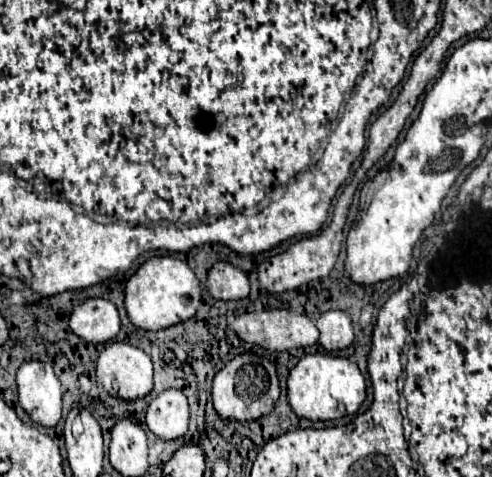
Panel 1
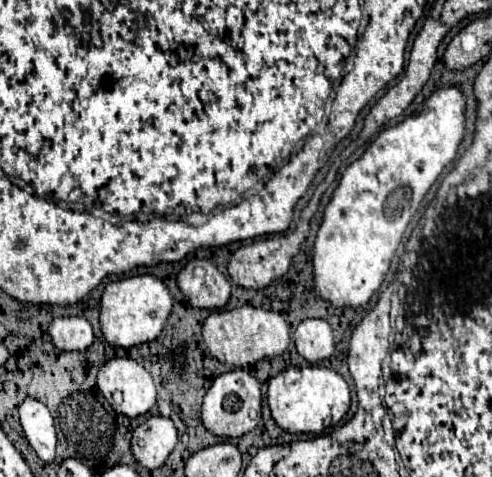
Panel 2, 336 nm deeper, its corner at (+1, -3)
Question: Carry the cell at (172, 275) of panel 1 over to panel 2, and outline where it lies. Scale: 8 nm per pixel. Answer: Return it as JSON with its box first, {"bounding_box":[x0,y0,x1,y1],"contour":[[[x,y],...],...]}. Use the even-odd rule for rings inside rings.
{"bounding_box":[101,275,173,347],"contour":[[[133,275],[119,281],[113,281],[105,287],[105,293],[101,297],[101,331],[103,337],[115,345],[115,347],[133,347],[141,343],[149,343],[159,337],[163,331],[167,317],[171,315],[173,307],[173,295],[167,289],[167,285],[153,277],[153,275]]]}

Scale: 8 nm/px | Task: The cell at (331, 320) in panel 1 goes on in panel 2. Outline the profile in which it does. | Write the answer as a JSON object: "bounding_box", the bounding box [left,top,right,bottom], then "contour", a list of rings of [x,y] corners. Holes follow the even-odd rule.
{"bounding_box":[293,319,335,361],"contour":[[[303,319],[293,333],[297,353],[307,361],[321,361],[333,355],[335,337],[333,329],[323,319]]]}

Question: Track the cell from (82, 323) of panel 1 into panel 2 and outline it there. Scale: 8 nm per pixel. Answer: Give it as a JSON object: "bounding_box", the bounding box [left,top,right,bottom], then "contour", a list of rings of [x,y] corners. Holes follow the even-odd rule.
{"bounding_box":[49,317,95,351],"contour":[[[59,317],[49,325],[51,341],[61,351],[85,351],[95,335],[93,327],[85,317]]]}

